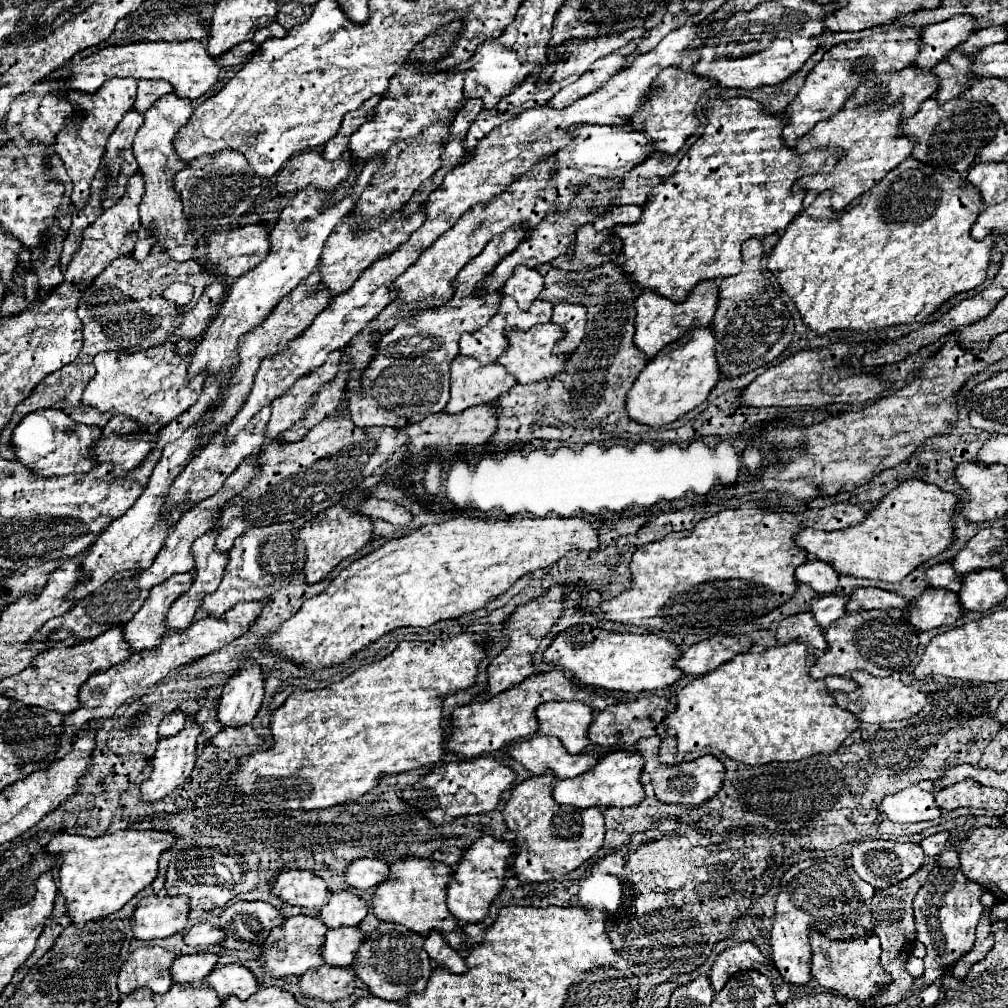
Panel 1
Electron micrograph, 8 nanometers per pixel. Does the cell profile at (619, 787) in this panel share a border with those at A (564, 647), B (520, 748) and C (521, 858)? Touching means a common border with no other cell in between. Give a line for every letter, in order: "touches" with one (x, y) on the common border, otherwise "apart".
A: apart
B: touches (580, 773)
C: touches (569, 805)

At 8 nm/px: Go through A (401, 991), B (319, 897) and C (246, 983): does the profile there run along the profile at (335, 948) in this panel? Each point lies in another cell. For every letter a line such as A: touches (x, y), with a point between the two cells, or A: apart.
A: touches (356, 951)
B: apart
C: apart

